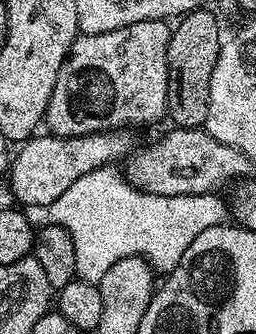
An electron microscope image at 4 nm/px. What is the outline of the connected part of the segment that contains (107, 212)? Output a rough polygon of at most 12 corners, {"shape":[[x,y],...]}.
{"shape":[[110,167],[49,206],[78,279],[146,258],[156,273],[224,223],[218,195],[142,192]]}

